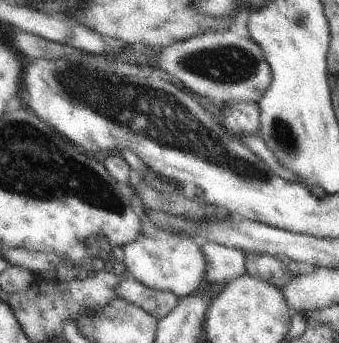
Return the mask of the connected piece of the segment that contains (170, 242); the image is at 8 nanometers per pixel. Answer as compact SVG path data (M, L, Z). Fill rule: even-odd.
M146 234L136 243L121 247L124 251L121 267L125 267L134 281L146 285L148 289L167 291L180 298L188 297L199 288L202 279L205 279L206 259L199 244L199 240L185 234Z

